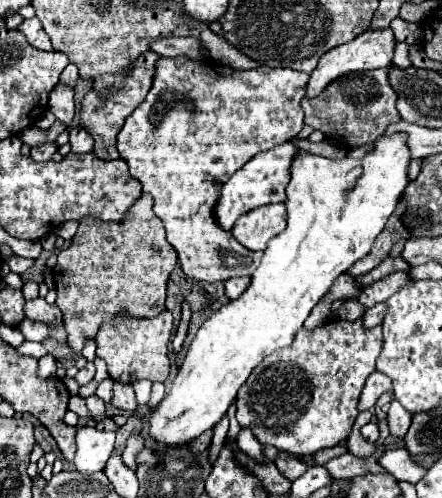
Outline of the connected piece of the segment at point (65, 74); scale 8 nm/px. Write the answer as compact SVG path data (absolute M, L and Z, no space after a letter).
M70 63L70 66L67 66L60 75L60 81L72 87L75 87L78 78L79 70L77 66L73 63Z

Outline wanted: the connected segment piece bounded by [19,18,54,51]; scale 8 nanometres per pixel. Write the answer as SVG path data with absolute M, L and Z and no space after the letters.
M31 18L31 20L23 20L23 24L19 26L19 32L23 32L27 36L27 42L35 48L41 48L45 51L54 51L49 42L49 36L45 34L39 18Z

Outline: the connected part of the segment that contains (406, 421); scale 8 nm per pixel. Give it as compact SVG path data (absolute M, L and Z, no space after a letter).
M391 400L389 410L387 410L387 422L389 422L391 436L403 438L409 424L411 424L411 418L413 418L413 414L409 414L397 400Z

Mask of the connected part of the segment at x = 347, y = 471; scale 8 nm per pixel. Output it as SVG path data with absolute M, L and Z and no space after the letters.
M345 452L333 460L329 460L325 464L325 468L331 470L331 476L335 480L353 480L353 478L361 478L365 474L389 474L377 460L375 456L367 456L367 458L359 458L351 452Z

